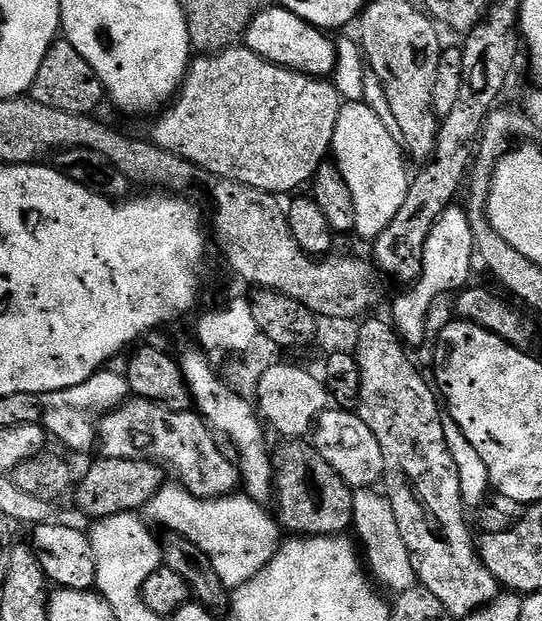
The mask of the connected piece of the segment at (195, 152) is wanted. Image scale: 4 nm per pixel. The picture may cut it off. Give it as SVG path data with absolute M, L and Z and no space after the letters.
M239 45L239 47L227 46L225 49L215 50L213 53L206 53L203 59L198 59L189 64L188 78L181 84L180 90L177 92L174 107L170 107L158 120L151 129L149 138L160 149L164 149L168 153L172 153L176 157L180 157L184 161L188 161L193 167L197 167L199 172L210 174L214 179L227 179L228 181L236 181L240 185L248 185L252 189L260 189L266 192L267 196L286 195L289 191L297 189L301 183L309 182L313 178L316 170L316 162L314 163L314 154L318 151L318 146L323 146L324 135L322 139L322 130L327 130L328 115L326 119L326 87L321 83L321 78L307 75L301 71L290 71L287 67L277 67L275 63L269 63L266 59L261 59L256 53L252 53L249 47Z

